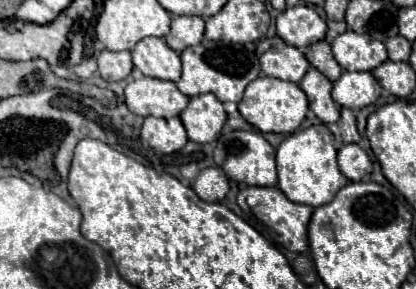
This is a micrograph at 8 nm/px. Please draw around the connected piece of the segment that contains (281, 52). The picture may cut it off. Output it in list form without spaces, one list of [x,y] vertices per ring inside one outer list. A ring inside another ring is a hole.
[[[278,36],[264,38],[256,46],[256,56],[258,56],[260,68],[266,76],[296,82],[296,84],[302,80],[302,76],[310,68],[302,50],[288,46]]]

